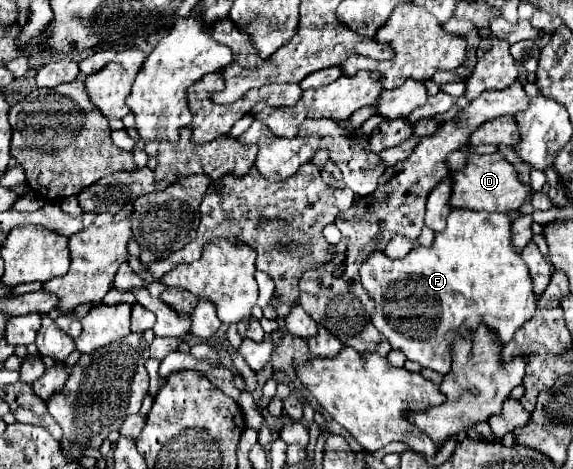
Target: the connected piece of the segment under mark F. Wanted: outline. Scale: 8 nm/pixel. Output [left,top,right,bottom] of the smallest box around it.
[361,209,537,373]

